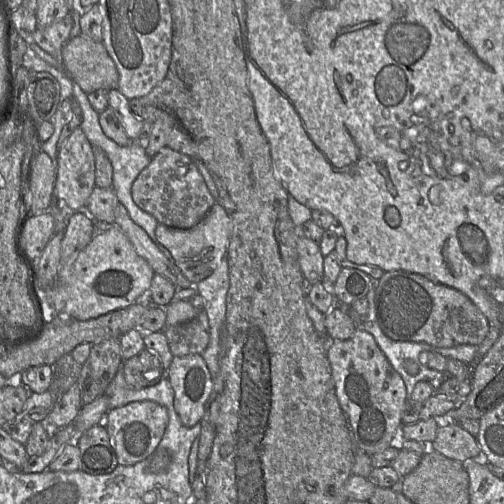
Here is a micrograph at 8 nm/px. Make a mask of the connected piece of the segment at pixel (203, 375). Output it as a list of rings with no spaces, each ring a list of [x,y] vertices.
[[[202,355],[174,356],[166,376],[173,388],[174,407],[182,424],[192,427],[200,423],[213,390],[213,379]]]

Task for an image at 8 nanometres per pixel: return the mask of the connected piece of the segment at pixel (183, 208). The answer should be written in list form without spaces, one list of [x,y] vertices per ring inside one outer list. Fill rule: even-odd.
[[[167,146],[159,150],[139,173],[132,184],[131,194],[136,205],[155,217],[158,223],[177,229],[196,226],[217,202],[195,162]]]

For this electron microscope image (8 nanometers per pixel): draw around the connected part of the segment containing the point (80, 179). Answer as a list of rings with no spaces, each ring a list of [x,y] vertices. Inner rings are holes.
[[[77,127],[58,149],[54,196],[62,199],[73,211],[85,211],[86,202],[95,186],[93,146],[82,129]]]

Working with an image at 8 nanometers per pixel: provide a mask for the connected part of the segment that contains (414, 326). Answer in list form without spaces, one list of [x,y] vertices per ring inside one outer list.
[[[402,270],[385,271],[379,280],[374,280],[374,286],[375,320],[393,340],[425,342],[435,347],[479,345],[489,332],[486,316],[455,288]]]

